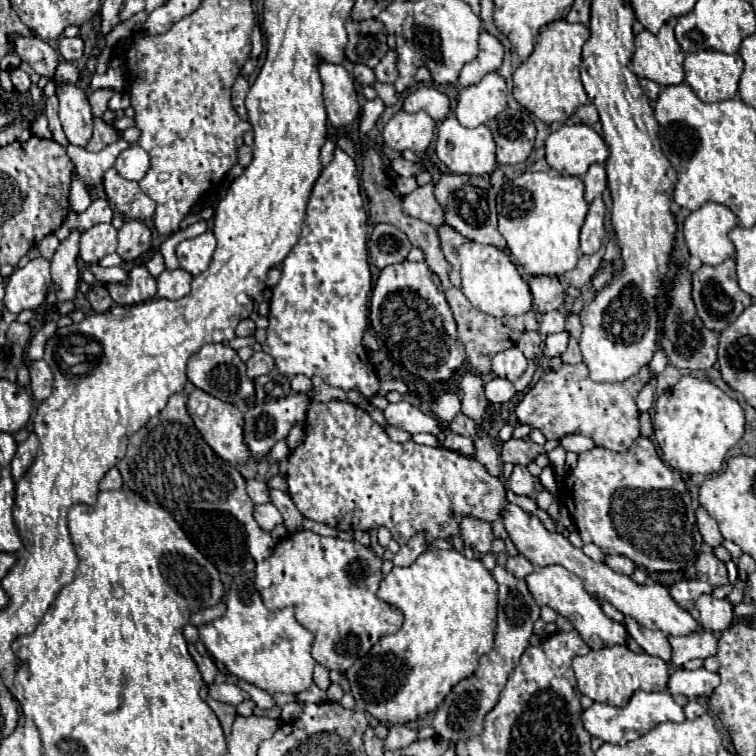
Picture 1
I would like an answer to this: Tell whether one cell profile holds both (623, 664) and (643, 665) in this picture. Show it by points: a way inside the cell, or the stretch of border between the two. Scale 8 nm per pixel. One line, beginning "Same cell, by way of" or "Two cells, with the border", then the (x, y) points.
Same cell, by way of (633, 665)

